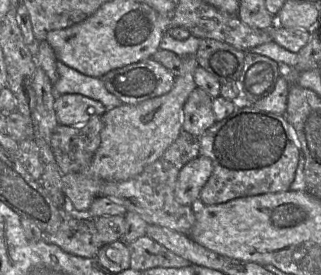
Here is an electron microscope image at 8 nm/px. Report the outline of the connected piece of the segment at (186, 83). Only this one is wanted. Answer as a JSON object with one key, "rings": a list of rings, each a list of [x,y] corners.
{"rings":[[[194,56],[185,57],[182,59],[181,74],[175,78],[174,86],[168,93],[138,104],[122,103],[106,110],[101,116],[101,143],[90,165],[81,172],[62,175],[63,192],[73,213],[88,213],[102,183],[127,181],[136,177],[157,161],[180,136],[183,106],[197,87],[194,71],[198,66]]]}

